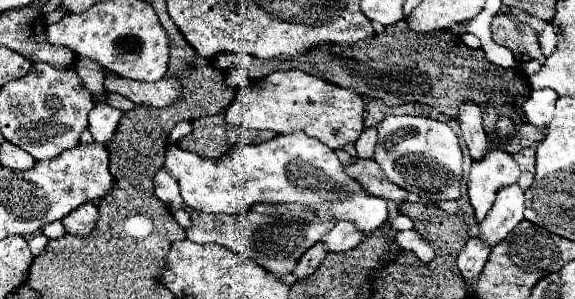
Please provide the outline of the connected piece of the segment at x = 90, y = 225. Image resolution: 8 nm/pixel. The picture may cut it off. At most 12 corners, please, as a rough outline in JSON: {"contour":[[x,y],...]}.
{"contour":[[84,204],[62,220],[68,234],[88,236],[96,228],[98,208]]}

